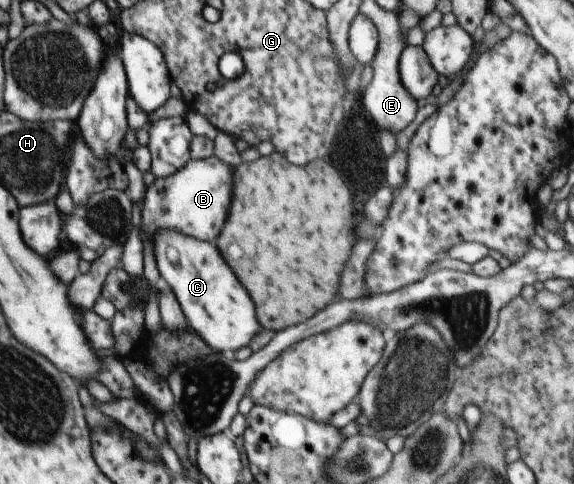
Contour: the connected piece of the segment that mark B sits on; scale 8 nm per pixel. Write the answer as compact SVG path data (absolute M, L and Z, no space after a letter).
M213 154L205 159L188 161L169 177L155 178L147 187L141 212L142 226L149 233L152 243L155 232L160 229L176 229L201 241L216 242L232 200L232 176L234 170Z

